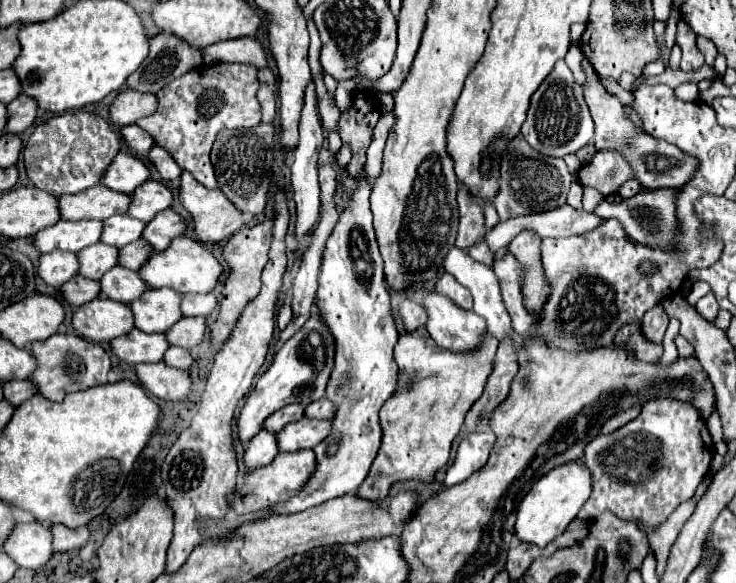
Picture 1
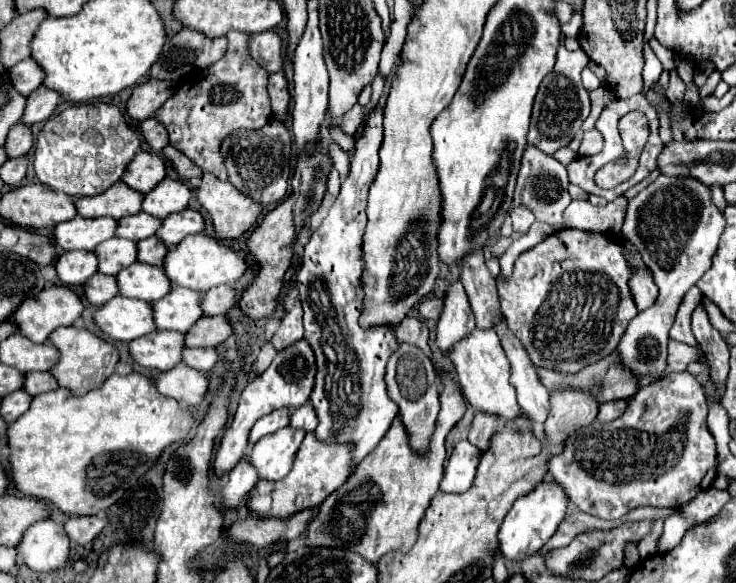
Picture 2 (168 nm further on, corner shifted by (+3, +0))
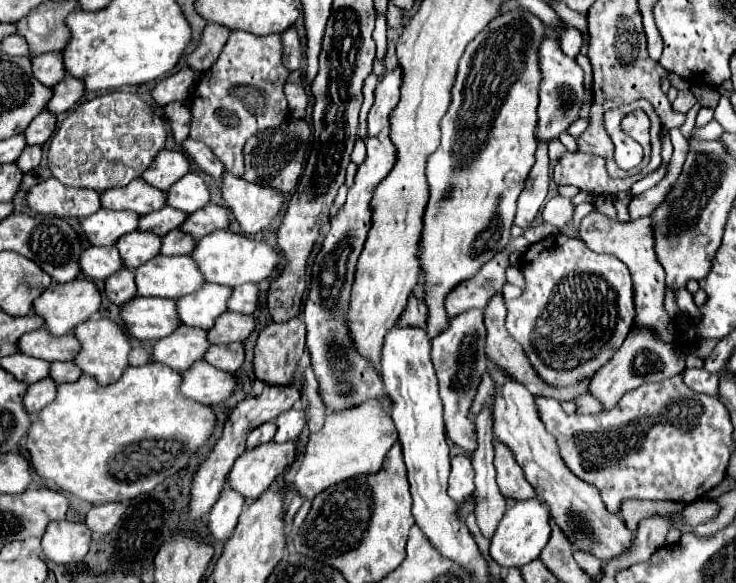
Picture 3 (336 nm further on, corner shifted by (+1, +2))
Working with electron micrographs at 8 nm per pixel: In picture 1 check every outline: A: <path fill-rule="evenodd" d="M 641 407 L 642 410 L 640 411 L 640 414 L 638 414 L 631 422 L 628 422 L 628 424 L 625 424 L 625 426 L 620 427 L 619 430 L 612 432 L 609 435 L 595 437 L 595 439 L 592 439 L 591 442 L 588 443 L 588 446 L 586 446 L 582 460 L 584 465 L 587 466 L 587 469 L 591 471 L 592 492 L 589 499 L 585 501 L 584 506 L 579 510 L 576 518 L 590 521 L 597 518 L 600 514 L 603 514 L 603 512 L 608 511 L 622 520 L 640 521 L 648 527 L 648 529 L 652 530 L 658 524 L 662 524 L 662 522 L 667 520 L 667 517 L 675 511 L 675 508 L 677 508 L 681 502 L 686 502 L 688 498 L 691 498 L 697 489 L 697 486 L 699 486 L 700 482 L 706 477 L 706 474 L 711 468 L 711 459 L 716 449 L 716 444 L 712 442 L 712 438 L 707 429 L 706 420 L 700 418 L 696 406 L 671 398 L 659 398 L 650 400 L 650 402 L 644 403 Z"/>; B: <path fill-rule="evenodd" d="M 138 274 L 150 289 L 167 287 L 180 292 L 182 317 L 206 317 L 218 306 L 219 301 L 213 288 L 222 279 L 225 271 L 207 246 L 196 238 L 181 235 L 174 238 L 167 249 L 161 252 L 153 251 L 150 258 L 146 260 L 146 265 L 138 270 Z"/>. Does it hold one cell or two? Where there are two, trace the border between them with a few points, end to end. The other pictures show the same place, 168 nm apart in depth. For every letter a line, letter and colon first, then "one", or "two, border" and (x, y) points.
A: one
B: two, border (212, 292), (187, 292), (182, 295)

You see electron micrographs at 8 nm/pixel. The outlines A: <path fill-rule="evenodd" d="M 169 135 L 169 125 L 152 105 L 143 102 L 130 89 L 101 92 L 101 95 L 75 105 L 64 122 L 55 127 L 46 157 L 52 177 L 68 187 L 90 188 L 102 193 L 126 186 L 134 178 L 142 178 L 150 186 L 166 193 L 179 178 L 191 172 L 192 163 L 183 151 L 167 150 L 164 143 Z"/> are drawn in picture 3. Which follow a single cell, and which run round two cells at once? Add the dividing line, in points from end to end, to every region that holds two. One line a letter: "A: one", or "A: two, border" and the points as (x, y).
A: two, border (164, 149), (161, 149), (153, 157), (140, 176)

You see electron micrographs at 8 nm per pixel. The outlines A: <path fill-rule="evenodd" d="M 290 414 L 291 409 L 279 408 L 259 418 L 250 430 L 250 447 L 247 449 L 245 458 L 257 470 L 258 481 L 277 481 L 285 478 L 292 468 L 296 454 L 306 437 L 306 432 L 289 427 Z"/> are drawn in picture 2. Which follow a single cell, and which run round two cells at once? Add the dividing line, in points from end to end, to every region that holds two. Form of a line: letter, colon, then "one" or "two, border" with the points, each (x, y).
A: two, border (288, 426), (280, 427), (272, 433), (263, 435), (250, 445)

